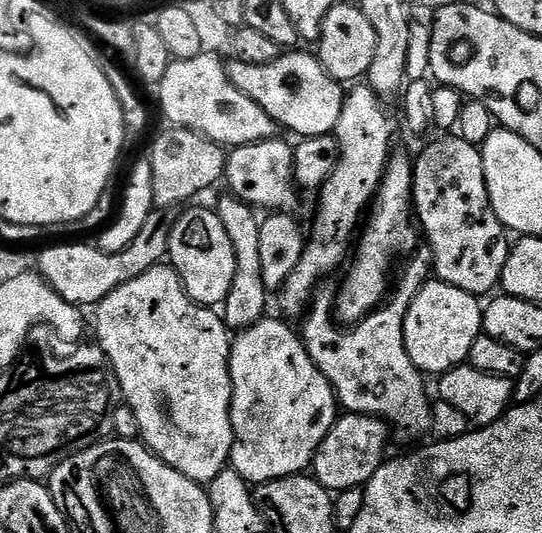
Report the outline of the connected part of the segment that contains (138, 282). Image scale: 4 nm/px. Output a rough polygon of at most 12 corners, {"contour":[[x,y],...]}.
{"contour":[[160,265],[97,305],[139,439],[228,466],[232,332]]}

